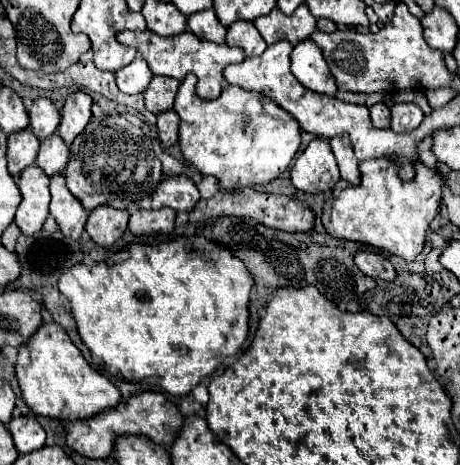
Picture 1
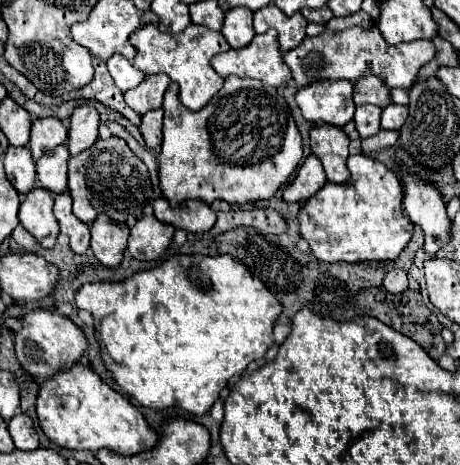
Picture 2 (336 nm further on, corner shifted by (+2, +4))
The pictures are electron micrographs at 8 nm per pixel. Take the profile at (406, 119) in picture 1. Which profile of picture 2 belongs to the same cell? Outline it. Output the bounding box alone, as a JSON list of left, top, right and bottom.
[381,105,407,131]

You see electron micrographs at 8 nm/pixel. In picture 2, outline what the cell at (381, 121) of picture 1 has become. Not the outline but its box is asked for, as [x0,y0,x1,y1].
[353,105,381,139]

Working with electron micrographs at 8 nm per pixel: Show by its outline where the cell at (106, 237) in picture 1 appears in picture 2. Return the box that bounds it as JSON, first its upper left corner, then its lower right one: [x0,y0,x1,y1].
[91,215,129,267]

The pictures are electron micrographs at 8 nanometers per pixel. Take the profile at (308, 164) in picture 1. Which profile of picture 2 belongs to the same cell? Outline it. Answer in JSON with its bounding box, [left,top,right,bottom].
[283,155,327,203]

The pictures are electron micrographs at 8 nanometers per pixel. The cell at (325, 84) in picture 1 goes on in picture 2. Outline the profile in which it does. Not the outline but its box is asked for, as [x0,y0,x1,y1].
[295,81,355,127]

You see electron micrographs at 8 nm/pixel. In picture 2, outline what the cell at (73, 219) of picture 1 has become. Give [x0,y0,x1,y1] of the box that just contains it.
[53,191,89,255]

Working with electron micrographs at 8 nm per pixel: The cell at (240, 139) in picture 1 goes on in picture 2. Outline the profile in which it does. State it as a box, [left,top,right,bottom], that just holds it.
[159,75,303,207]

